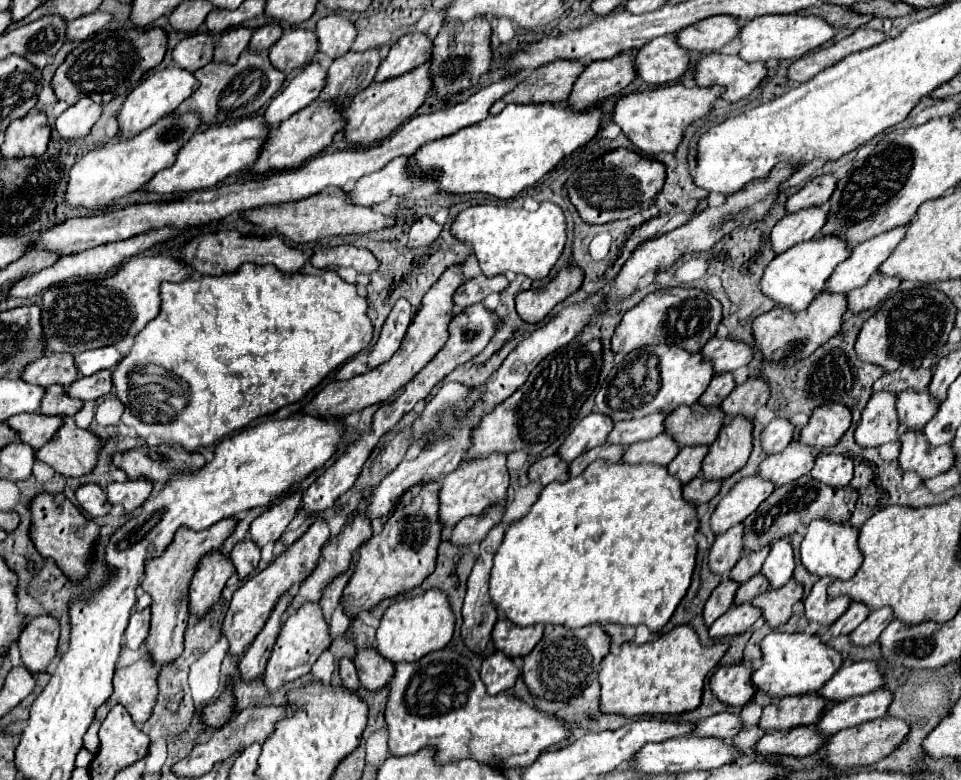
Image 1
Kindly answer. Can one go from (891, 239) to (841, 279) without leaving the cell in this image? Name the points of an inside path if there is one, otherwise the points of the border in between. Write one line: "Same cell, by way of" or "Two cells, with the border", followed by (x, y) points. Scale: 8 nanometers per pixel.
Same cell, by way of (858, 271)

